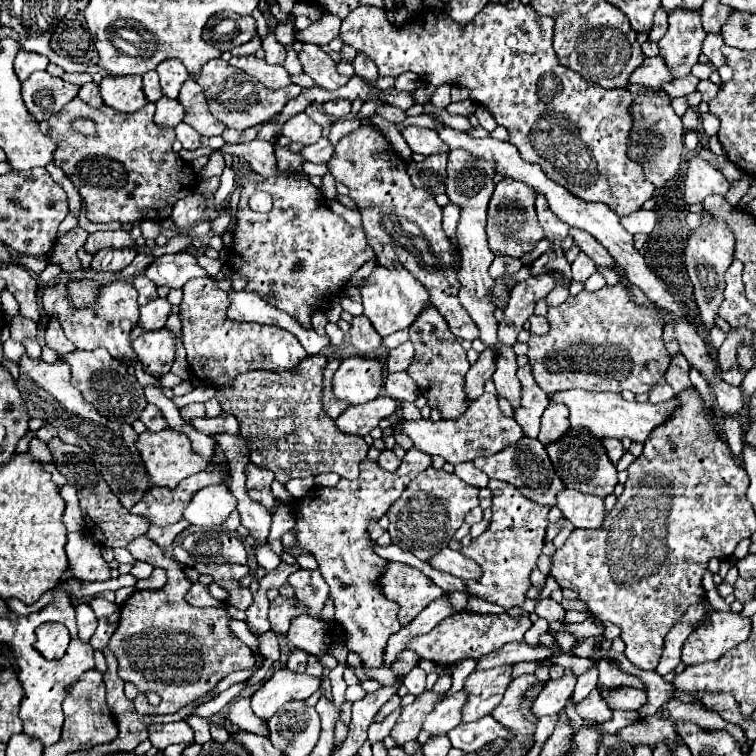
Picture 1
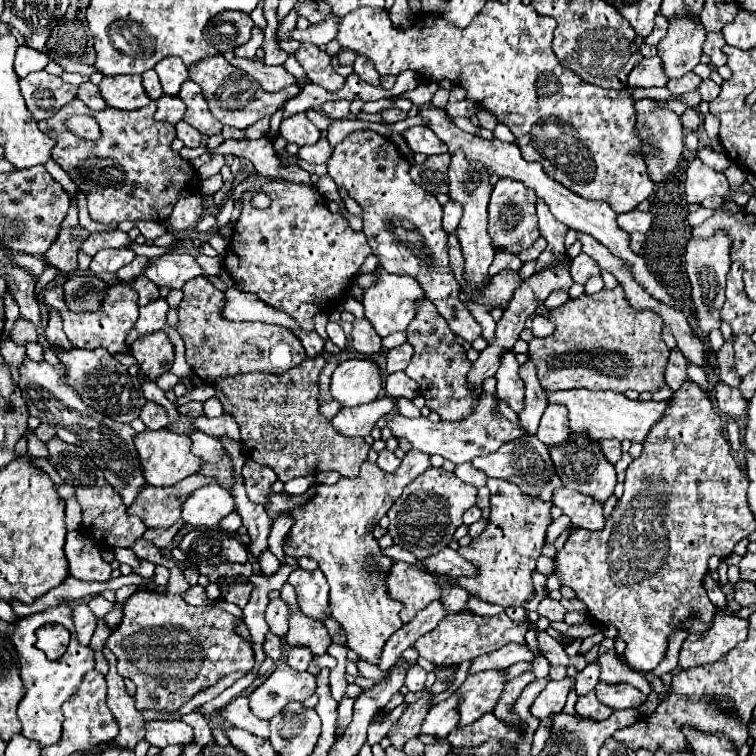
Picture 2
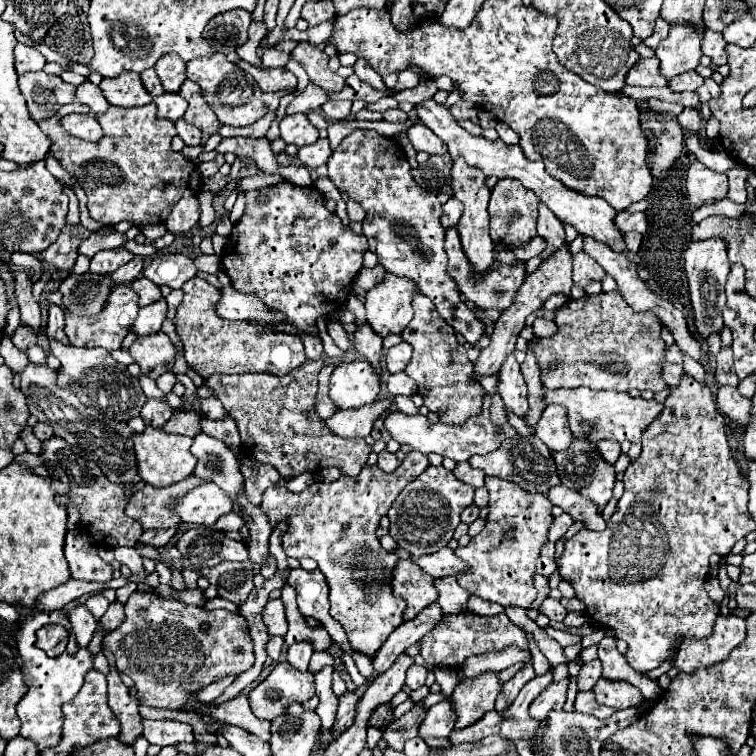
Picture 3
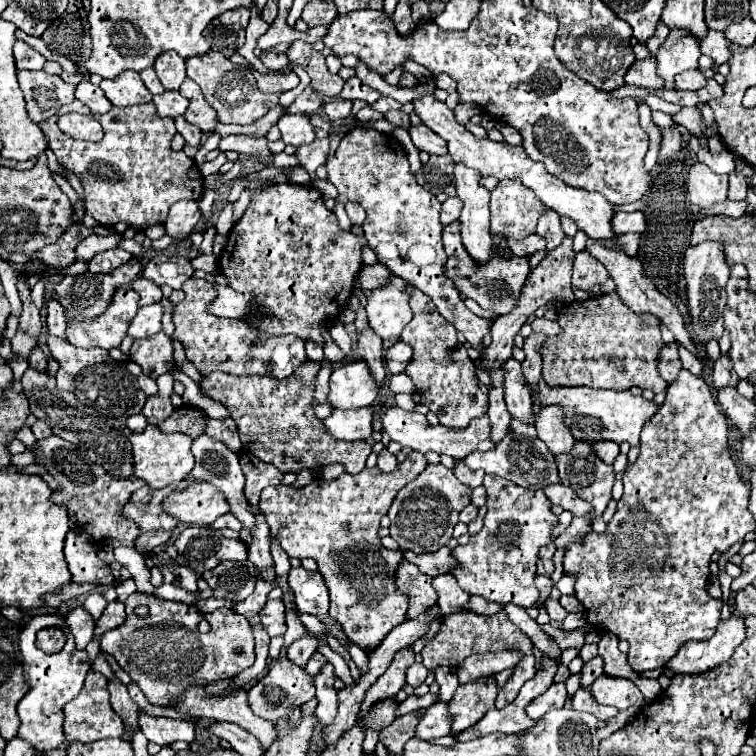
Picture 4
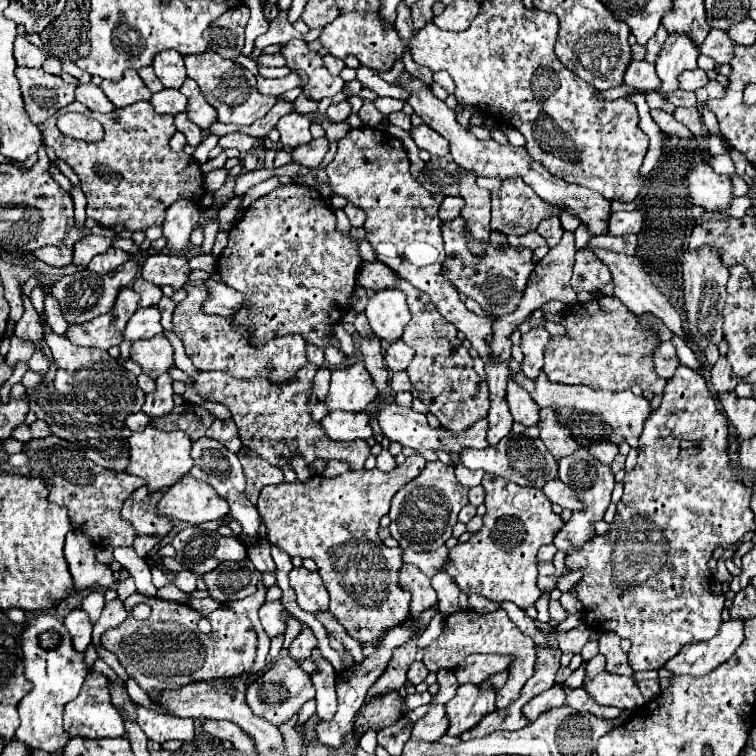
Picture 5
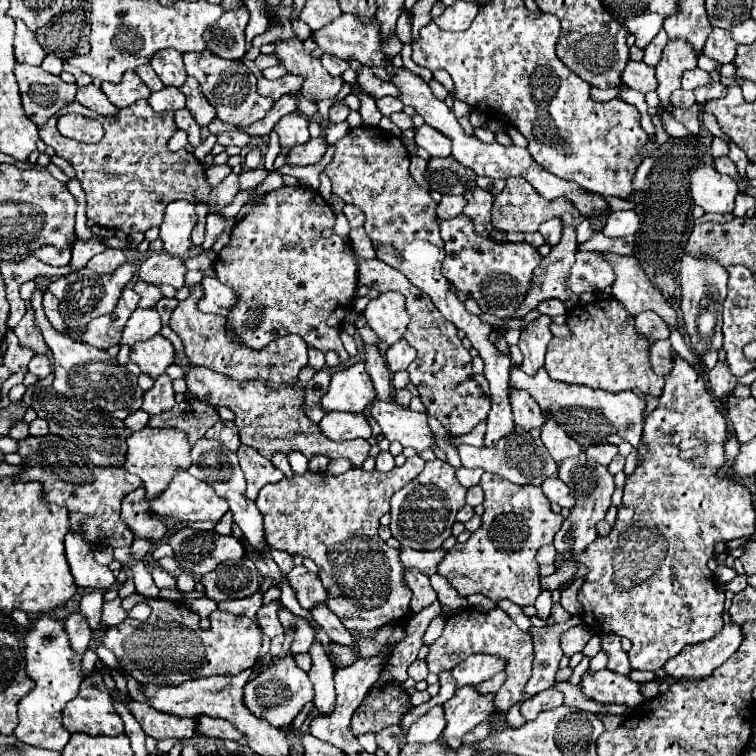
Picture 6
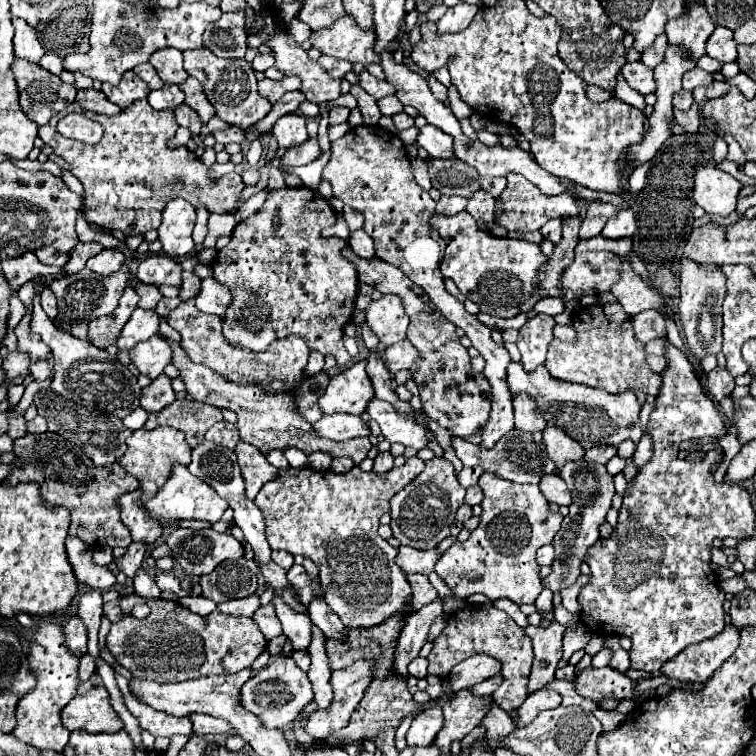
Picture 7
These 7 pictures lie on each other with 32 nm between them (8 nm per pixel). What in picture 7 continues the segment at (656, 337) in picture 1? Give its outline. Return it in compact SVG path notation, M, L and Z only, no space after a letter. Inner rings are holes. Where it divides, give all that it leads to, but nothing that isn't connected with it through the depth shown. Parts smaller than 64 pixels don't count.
M594 304L586 308L576 308L572 326L578 332L574 344L564 344L562 340L552 340L544 366L554 378L566 382L578 382L592 388L602 388L610 394L640 390L644 394L658 394L660 374L652 372L644 360L644 344L634 338L632 318L620 308L620 304Z

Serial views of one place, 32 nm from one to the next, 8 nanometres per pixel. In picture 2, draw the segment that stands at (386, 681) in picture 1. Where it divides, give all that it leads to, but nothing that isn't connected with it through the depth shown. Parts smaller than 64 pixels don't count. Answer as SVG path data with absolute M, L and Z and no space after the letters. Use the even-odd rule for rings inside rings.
M358 658L358 670L360 670L360 674L362 676L366 676L366 678L370 678L370 680L380 680L380 678L384 678L386 676L386 672L382 672L382 670L378 670L374 664L368 664L368 662L364 662L364 658Z

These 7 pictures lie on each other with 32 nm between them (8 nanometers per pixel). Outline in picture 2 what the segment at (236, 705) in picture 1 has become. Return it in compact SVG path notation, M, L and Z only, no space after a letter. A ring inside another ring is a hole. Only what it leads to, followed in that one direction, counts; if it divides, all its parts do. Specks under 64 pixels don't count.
M238 696L234 698L230 704L226 704L222 710L218 710L218 714L230 724L230 726L236 726L236 728L242 728L242 730L248 730L264 740L268 740L270 736L270 730L268 730L268 722L266 720L260 720L252 714L250 706L248 706L248 698L246 696Z

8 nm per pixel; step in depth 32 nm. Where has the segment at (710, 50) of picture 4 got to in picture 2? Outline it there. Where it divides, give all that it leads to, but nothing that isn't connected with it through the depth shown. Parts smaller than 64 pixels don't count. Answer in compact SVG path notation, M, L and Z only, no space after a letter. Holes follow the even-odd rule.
M706 32L706 40L704 40L704 46L702 46L702 52L712 60L714 66L722 66L726 64L726 54L722 52L722 48L726 46L722 34L718 32Z

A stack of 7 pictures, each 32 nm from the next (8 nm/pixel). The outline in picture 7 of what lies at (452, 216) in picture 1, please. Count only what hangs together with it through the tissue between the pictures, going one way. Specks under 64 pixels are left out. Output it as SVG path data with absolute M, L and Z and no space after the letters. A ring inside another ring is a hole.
M442 196L436 204L436 214L452 216L456 212L462 212L466 208L466 198L462 196Z

